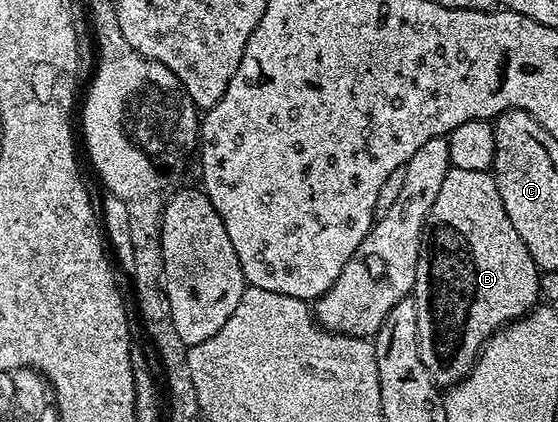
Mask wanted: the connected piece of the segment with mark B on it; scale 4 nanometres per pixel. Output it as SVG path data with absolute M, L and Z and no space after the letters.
M452 167L449 173L445 173L445 182L441 184L441 190L437 192L437 201L433 201L433 209L429 209L427 224L423 227L421 253L417 261L417 277L413 292L413 298L417 305L417 337L421 349L421 365L425 365L425 369L429 369L429 377L433 377L433 381L439 388L450 389L460 383L462 379L466 379L468 373L475 368L479 352L487 344L487 340L502 327L523 318L527 312L535 310L541 299L540 276L538 265L533 261L533 257L529 257L529 249L525 249L525 241L521 241L521 237L517 237L517 229L513 229L513 221L509 221L509 213L505 213L505 205L501 201L501 193L499 186L495 183L494 174L490 170L474 172L455 167Z

